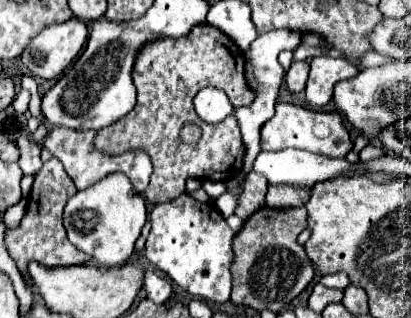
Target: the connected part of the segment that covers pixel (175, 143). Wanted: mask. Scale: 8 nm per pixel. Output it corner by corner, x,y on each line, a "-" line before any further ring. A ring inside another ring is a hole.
197,25
191,31
191,35
185,39
157,39
153,43
147,43
141,49
141,53
137,55
137,61
133,67
133,81
137,85
137,105
133,107
131,113
127,113
117,123
99,129
99,133
95,137
95,147
107,155
119,155
129,149
143,149
151,155
153,175
151,175
151,183
145,191
147,201
165,203
165,201
179,197
181,193
185,193
187,179
227,181
241,173
245,147
241,141
241,131
239,131
237,119
233,115
229,115
225,121
211,125
211,123
205,123
203,119
199,119
199,115
195,113
195,107
193,107
193,99
199,93
199,89
203,89
203,87
223,87
223,91
227,93
233,107
243,107
243,105
253,103
255,93
251,91
251,87
247,85
247,79
245,79
243,51
235,45
235,41
231,37
221,33
217,27
-
187,123
195,123
197,127
201,127
201,139
197,143
187,145
181,141
179,131

